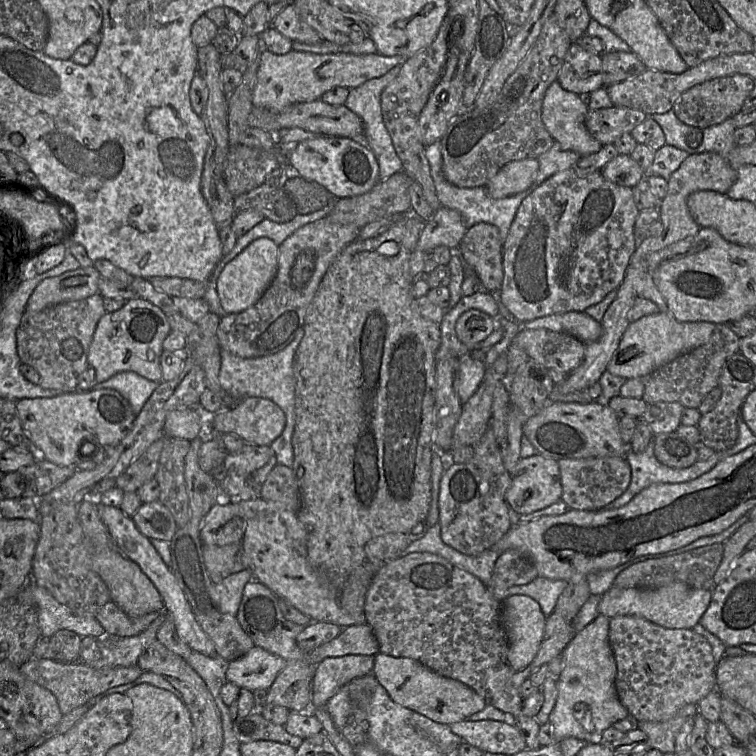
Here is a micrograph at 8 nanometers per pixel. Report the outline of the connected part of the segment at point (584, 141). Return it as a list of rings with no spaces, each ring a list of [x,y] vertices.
[[[555,81],[545,93],[541,119],[549,134],[560,144],[563,150],[573,151],[580,156],[585,156],[598,152],[602,147],[602,144],[591,136],[585,126],[585,117],[588,111],[587,103],[579,95],[564,90]]]

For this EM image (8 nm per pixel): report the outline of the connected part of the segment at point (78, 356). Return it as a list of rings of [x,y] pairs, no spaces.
[[[98,293],[38,312],[24,312],[16,331],[17,353],[21,363],[32,366],[39,373],[42,388],[78,392],[78,377],[89,367],[89,348],[97,323],[105,313],[103,297]]]

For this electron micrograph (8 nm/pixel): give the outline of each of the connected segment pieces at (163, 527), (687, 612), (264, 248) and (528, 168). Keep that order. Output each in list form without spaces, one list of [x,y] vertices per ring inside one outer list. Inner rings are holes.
[[[160,501],[143,503],[131,517],[138,530],[149,539],[169,542],[178,529],[170,510]]]
[[[681,582],[655,589],[615,589],[615,587],[611,587],[601,596],[598,611],[600,615],[609,619],[630,615],[644,618],[667,629],[693,629],[707,610],[711,598],[712,590],[692,588]]]
[[[258,238],[223,267],[216,278],[216,290],[226,314],[240,313],[262,297],[275,277],[277,261],[278,246],[269,238]]]
[[[523,159],[504,165],[486,184],[489,195],[506,198],[528,189],[539,169],[537,159]]]

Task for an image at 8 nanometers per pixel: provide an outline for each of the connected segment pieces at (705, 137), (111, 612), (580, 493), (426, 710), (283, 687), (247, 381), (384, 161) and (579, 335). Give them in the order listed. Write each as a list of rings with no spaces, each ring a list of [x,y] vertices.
[[[672,110],[649,117],[663,130],[666,145],[674,146],[690,155],[713,152],[729,161],[729,156],[736,147],[735,118],[730,117],[720,124],[699,128],[682,123]]]
[[[109,601],[95,614],[106,633],[117,637],[131,637],[143,632],[162,612],[153,611],[140,617],[130,617],[114,602]]]
[[[625,456],[591,457],[558,460],[562,495],[561,499],[569,509],[597,511],[607,508],[621,496],[631,481],[631,468]]]
[[[379,652],[374,656],[372,675],[395,703],[440,724],[451,725],[465,720],[488,704],[467,685],[441,676],[411,658],[393,657]]]
[[[251,580],[245,585],[236,619],[255,646],[287,661],[285,668],[267,690],[265,705],[283,706],[290,712],[313,711],[312,681],[316,665],[307,662],[305,651],[301,650],[296,643],[296,638],[304,626],[286,620],[280,610],[278,597],[257,580]]]
[[[299,329],[295,338],[282,350],[257,358],[242,358],[227,351],[221,351],[221,365],[218,380],[222,389],[235,401],[245,398],[267,398],[278,405],[285,414],[286,424],[283,432],[270,444],[278,464],[293,465],[292,435],[295,425],[295,378],[293,360],[296,350],[303,339],[304,330]]]
[[[396,65],[383,76],[368,80],[362,85],[350,89],[347,99],[343,104],[352,112],[357,114],[363,121],[364,135],[367,139],[367,147],[374,153],[377,159],[380,180],[384,180],[403,170],[402,162],[395,152],[391,137],[384,124],[380,104],[380,96],[382,91],[397,77],[400,69],[401,65]]]
[[[569,311],[520,322],[522,329],[548,329],[570,334],[583,343],[596,341],[602,335],[601,322],[582,312]]]

